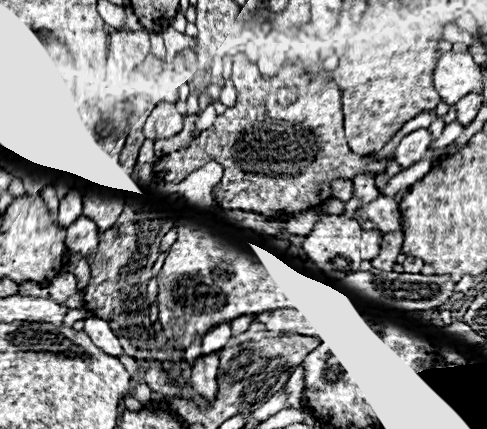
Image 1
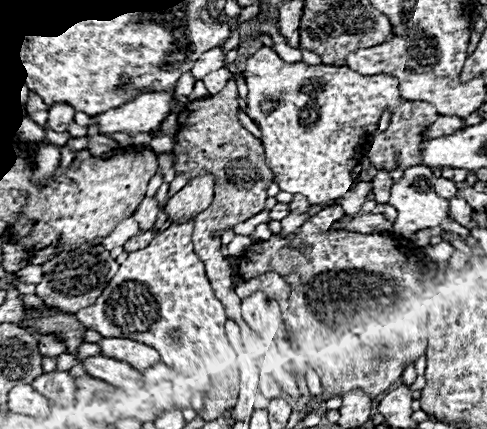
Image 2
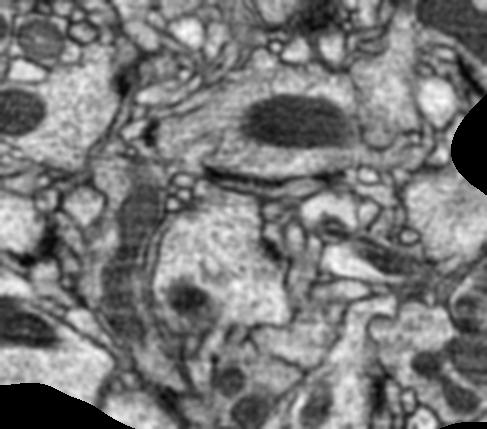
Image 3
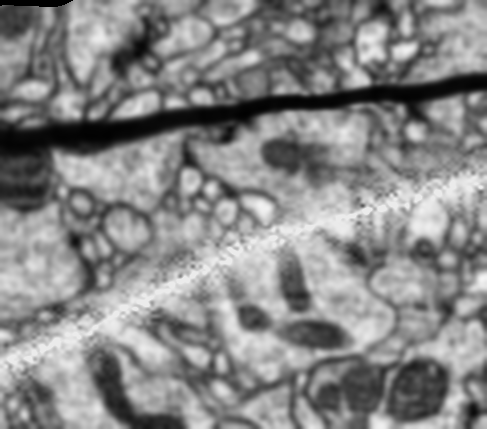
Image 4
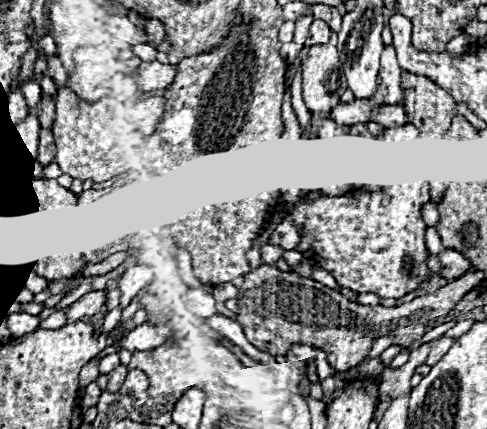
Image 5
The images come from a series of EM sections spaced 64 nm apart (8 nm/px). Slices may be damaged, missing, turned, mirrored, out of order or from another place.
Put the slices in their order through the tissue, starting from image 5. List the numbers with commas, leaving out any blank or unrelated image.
5, 3, 1, 2, 4

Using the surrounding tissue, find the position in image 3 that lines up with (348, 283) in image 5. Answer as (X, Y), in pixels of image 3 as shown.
(165, 240)

